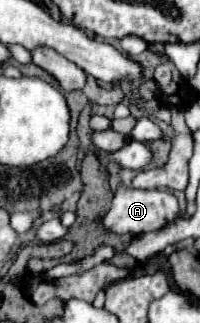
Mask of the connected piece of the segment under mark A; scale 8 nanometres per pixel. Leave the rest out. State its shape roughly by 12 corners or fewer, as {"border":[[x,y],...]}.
{"border":[[119,183],[103,225],[137,235],[177,219],[173,193]]}

